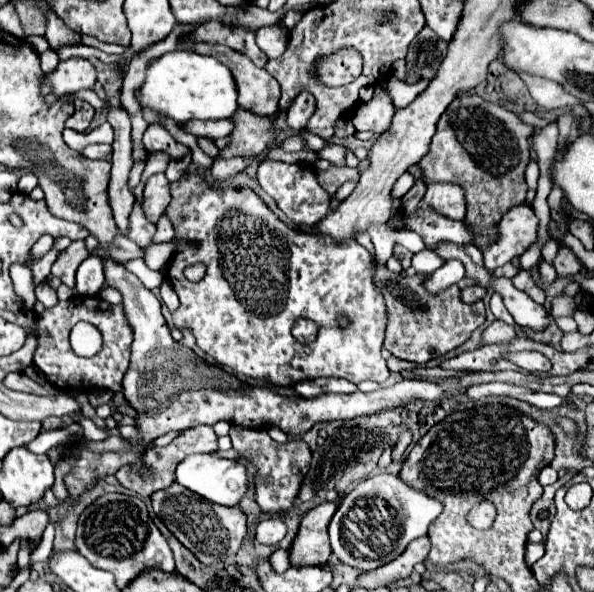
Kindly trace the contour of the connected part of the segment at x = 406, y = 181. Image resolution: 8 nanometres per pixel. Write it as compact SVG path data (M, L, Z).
M403 173L403 177L397 181L397 185L395 185L395 189L393 189L393 195L401 199L411 187L413 187L413 175L411 175L411 173Z

